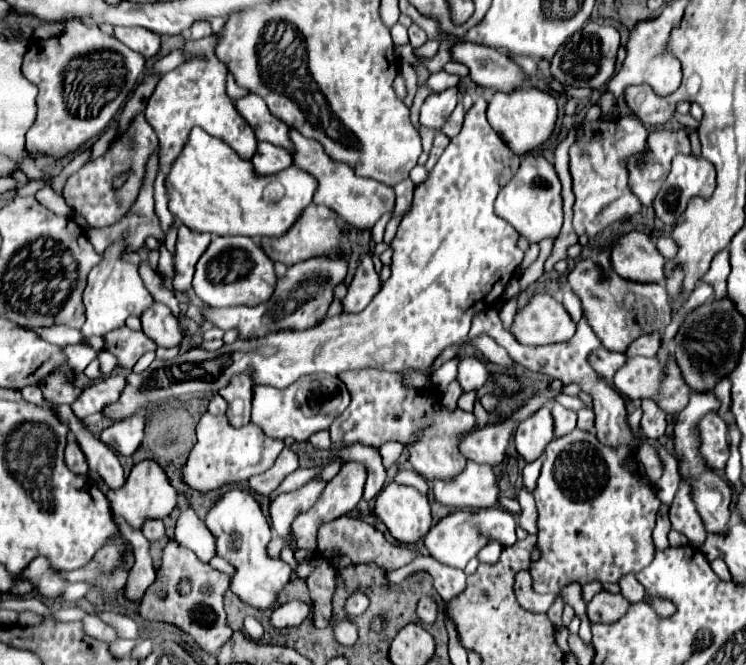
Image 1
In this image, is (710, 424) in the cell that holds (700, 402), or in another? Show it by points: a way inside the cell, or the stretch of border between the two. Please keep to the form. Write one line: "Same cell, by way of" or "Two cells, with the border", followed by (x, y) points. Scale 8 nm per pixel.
Two cells, with the border (718, 414), (709, 413), (705, 415), (699, 421), (699, 427), (702, 439), (701, 455), (714, 470), (719, 472)

